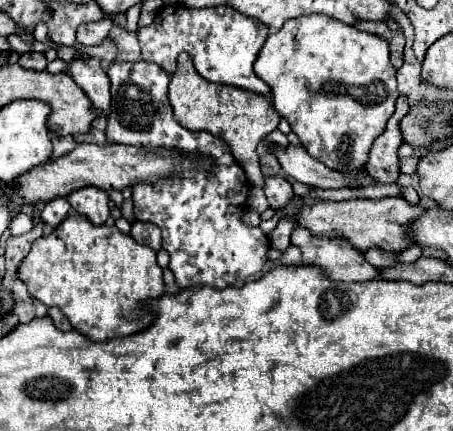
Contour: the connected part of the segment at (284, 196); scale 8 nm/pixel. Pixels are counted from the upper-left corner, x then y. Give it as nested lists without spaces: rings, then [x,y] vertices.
[[[267,176],[263,190],[265,190],[265,196],[267,196],[271,208],[275,210],[275,216],[269,222],[263,222],[261,228],[263,228],[263,232],[271,232],[275,228],[275,222],[279,222],[281,214],[289,206],[289,202],[295,198],[295,194],[293,194],[291,184],[283,176]]]

